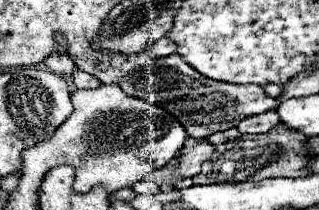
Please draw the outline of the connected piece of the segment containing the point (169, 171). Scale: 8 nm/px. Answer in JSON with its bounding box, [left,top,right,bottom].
[159,138,215,184]

